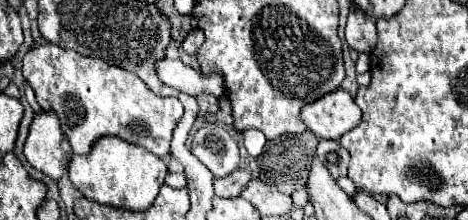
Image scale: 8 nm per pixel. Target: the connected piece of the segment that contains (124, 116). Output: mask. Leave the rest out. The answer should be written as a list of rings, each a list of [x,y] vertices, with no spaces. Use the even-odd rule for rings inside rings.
[[[44,43],[26,53],[24,77],[34,89],[42,109],[56,113],[74,155],[90,153],[94,141],[106,135],[126,139],[158,157],[170,153],[172,129],[184,109],[178,99],[154,95],[134,73],[108,65],[102,59],[84,57],[54,43]]]

